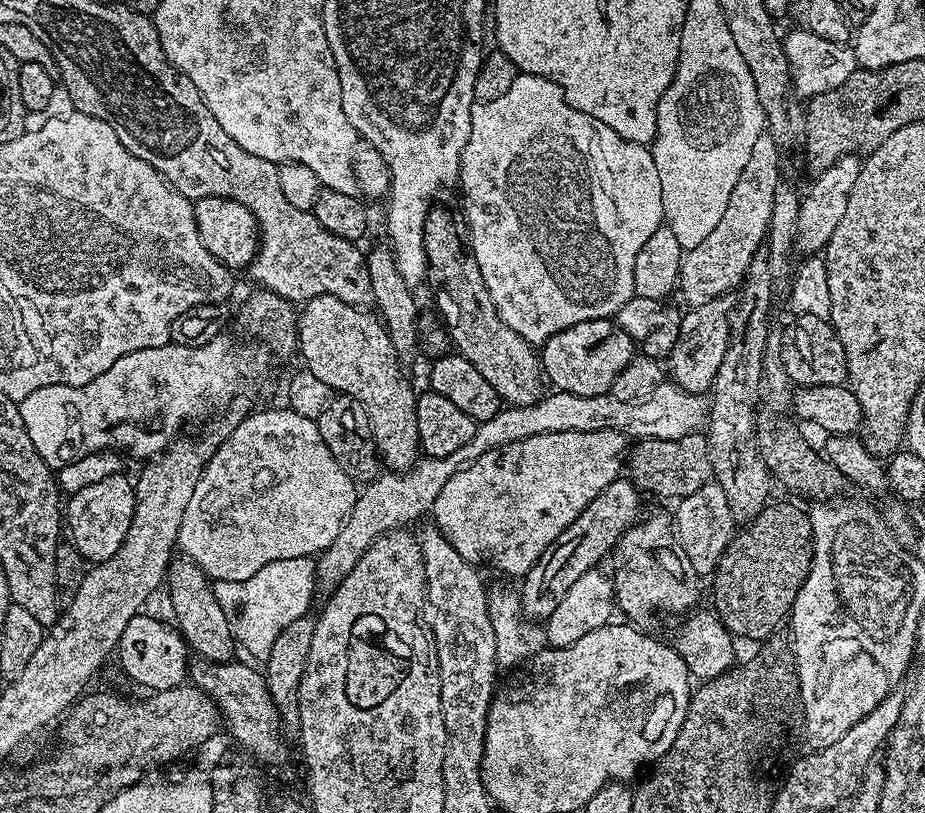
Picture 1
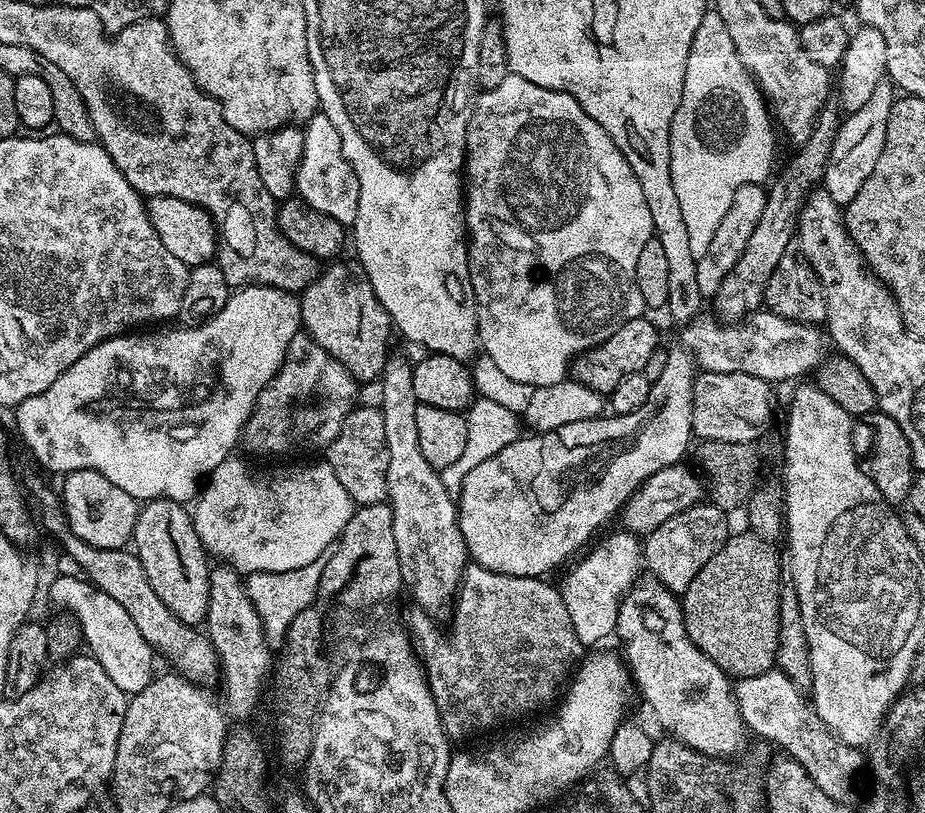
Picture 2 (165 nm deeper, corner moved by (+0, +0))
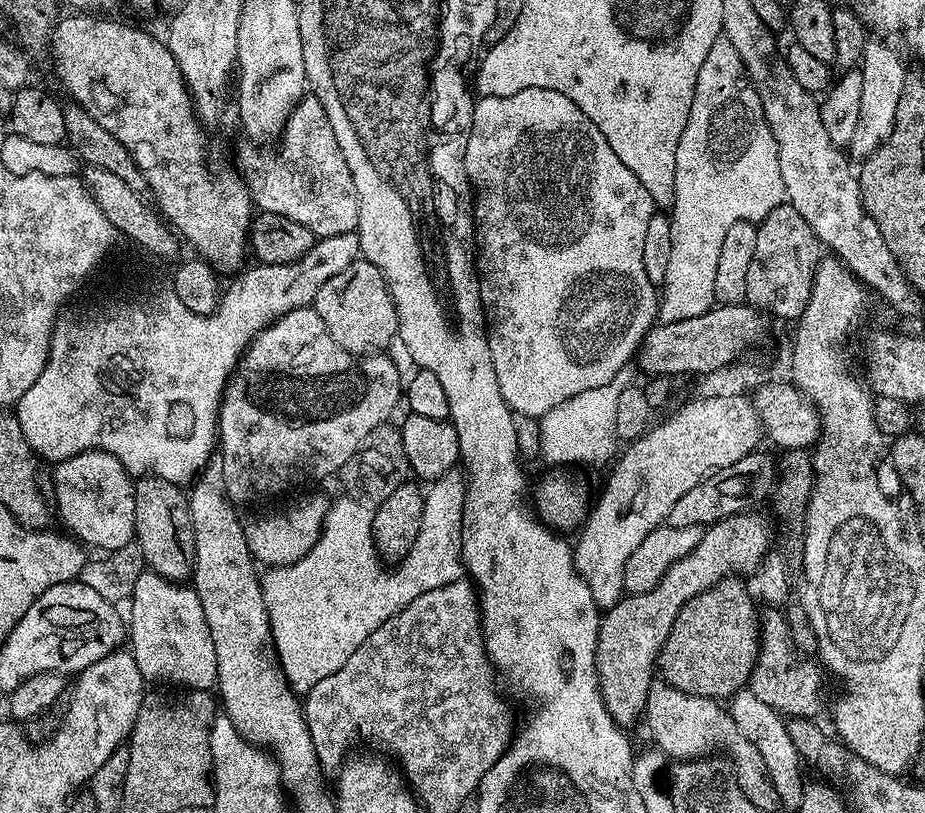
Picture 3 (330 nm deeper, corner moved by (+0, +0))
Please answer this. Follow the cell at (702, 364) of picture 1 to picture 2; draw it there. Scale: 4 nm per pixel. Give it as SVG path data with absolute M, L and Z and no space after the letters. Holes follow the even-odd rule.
M829 98L818 114L810 138L806 138L806 142L795 149L796 157L781 172L779 169L775 173L767 189L766 207L762 209L758 230L750 234L750 242L746 242L746 250L742 250L742 258L738 258L734 270L726 274L726 282L722 282L719 292L714 297L717 312L715 315L721 321L743 321L745 316L751 316L765 303L764 291L767 283L770 282L770 276L774 274L775 267L782 261L783 256L790 252L796 240L796 227L800 221L804 200L808 197L808 193L823 181L827 159L830 158L830 150L834 145L841 121L842 109L839 103Z

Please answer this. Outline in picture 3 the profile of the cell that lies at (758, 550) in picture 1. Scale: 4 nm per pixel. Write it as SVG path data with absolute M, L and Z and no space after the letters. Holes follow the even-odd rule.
M738 576L724 577L714 587L710 587L698 594L694 599L686 602L679 610L679 614L675 619L674 625L671 626L670 634L667 635L666 642L660 648L659 658L657 660L657 667L662 672L663 681L667 684L672 684L675 688L683 692L690 693L696 696L710 697L712 699L726 700L741 691L746 685L749 678L752 676L753 668L757 662L757 655L760 653L760 610L757 610L756 604L747 588Z

